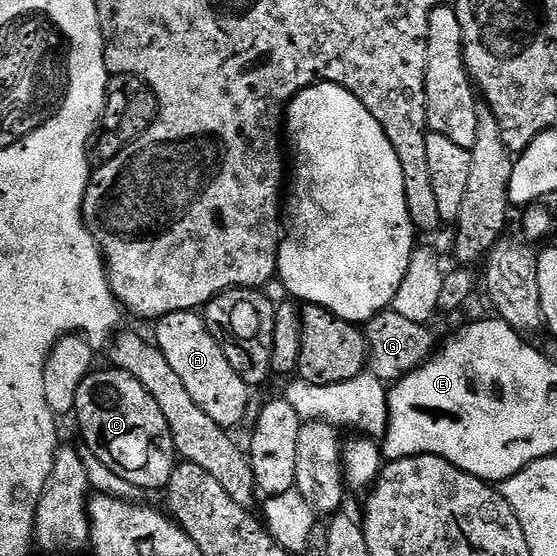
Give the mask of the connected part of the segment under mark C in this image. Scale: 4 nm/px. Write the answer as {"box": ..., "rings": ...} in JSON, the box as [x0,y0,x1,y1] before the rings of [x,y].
{"box":[74,368,178,491],"rings":[[[107,368],[101,373],[99,371],[89,373],[86,379],[82,379],[82,387],[78,387],[74,417],[80,420],[80,429],[84,432],[83,444],[90,451],[94,451],[94,455],[98,455],[98,459],[102,459],[102,463],[106,463],[106,467],[114,471],[114,475],[122,475],[126,483],[134,483],[134,487],[141,491],[167,490],[170,475],[178,463],[174,439],[170,435],[170,423],[166,423],[166,415],[162,415],[158,403],[154,403],[154,395],[150,395],[146,387],[138,383],[138,379],[134,379],[121,369]]]}

